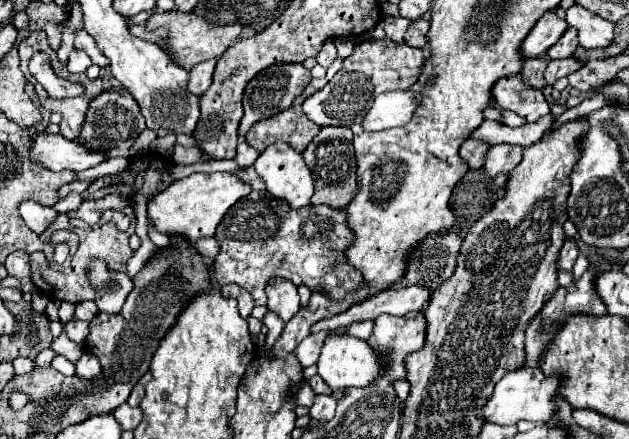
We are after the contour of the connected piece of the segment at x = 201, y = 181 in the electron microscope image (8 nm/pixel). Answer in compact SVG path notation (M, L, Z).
M229 172L215 174L191 174L183 180L173 182L163 192L155 194L147 204L147 214L153 226L165 236L181 236L195 244L199 238L209 238L215 234L217 224L225 216L225 212L245 194L249 194L249 184L243 184L237 176Z

